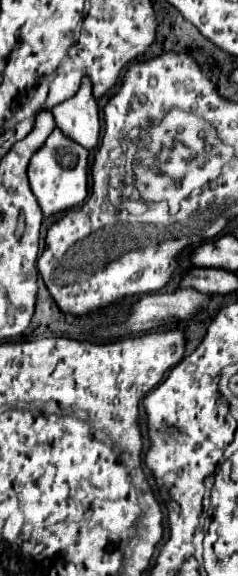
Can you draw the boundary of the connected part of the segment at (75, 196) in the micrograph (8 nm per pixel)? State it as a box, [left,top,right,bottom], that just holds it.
[28,127,88,217]

